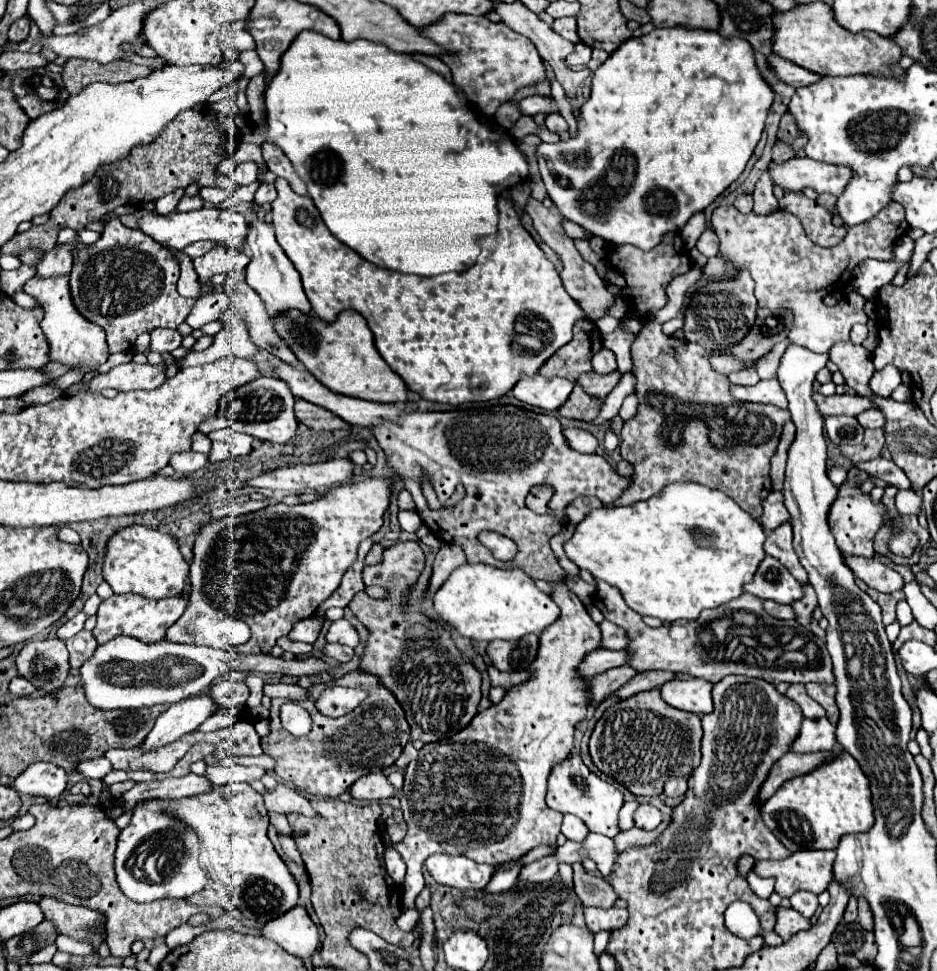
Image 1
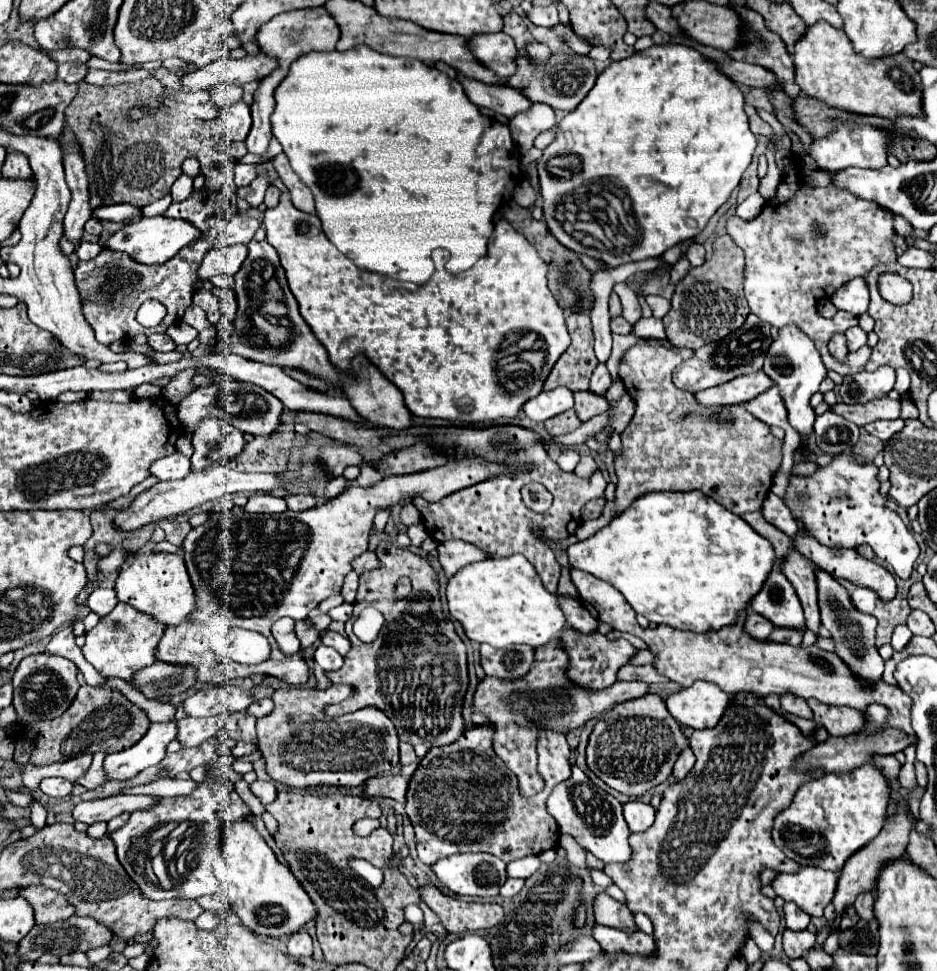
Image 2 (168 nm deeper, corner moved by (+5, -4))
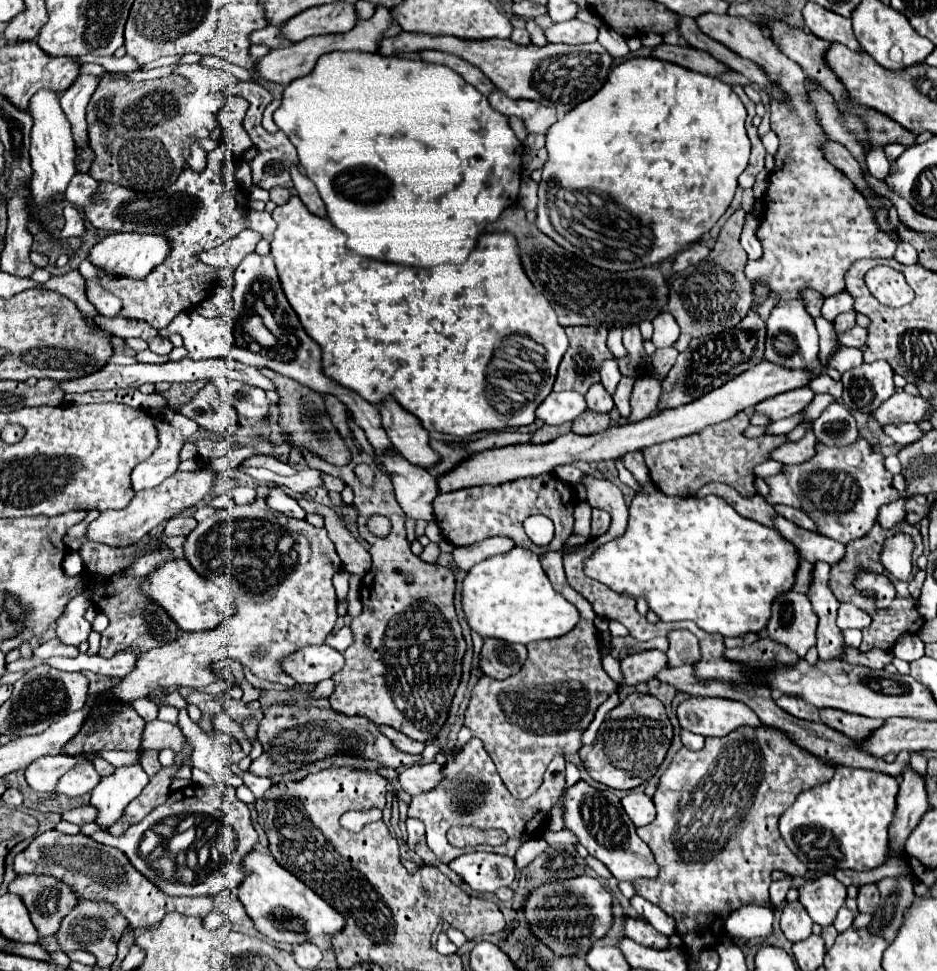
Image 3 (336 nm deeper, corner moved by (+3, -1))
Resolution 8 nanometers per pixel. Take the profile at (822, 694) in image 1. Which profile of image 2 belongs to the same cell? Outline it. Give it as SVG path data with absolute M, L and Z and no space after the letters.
M815 700L807 702L815 714L813 720L823 726L831 736L847 736L865 728L865 716L859 710L851 710L847 706L823 706Z

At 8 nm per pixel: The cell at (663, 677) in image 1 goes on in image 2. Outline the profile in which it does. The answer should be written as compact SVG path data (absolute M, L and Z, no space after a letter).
M553 638L551 642L535 648L535 660L531 664L531 670L523 678L517 678L515 682L503 682L501 678L485 678L473 696L473 710L485 714L487 724L493 726L493 730L495 730L495 734L493 734L495 754L503 762L507 762L507 768L517 776L519 792L525 798L535 796L537 792L543 790L543 778L537 770L537 732L539 730L553 730L553 732L569 734L571 730L581 728L585 722L597 718L603 710L607 710L615 704L627 702L627 700L635 700L639 696L647 694L647 690L649 690L649 686L645 682L621 682L621 684L615 684L615 686L595 692L589 688L581 688L571 678L567 678L567 668L569 668L569 654L565 652L563 642L559 638Z

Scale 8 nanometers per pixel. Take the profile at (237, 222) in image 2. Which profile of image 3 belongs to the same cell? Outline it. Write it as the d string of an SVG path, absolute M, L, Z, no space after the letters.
M251 209L247 213L245 221L247 221L247 229L257 231L257 233L261 233L265 237L271 237L273 231L275 231L275 221L273 221L273 217L267 211L253 211Z

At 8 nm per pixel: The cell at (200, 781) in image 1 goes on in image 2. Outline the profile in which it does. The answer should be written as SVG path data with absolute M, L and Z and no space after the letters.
M117 794L109 796L103 800L93 800L93 802L79 802L73 808L73 818L85 824L95 824L95 822L109 822L117 814L123 812L135 812L135 810L145 810L147 806L153 806L159 798L155 796L129 796L129 794Z

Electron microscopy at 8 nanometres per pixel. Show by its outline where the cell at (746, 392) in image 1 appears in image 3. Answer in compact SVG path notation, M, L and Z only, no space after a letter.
M801 387L801 389L785 391L785 393L779 393L775 397L769 397L757 403L755 411L761 411L761 415L769 415L771 421L779 421L779 419L791 417L793 413L799 413L801 409L805 409L813 397L815 393L809 387Z

